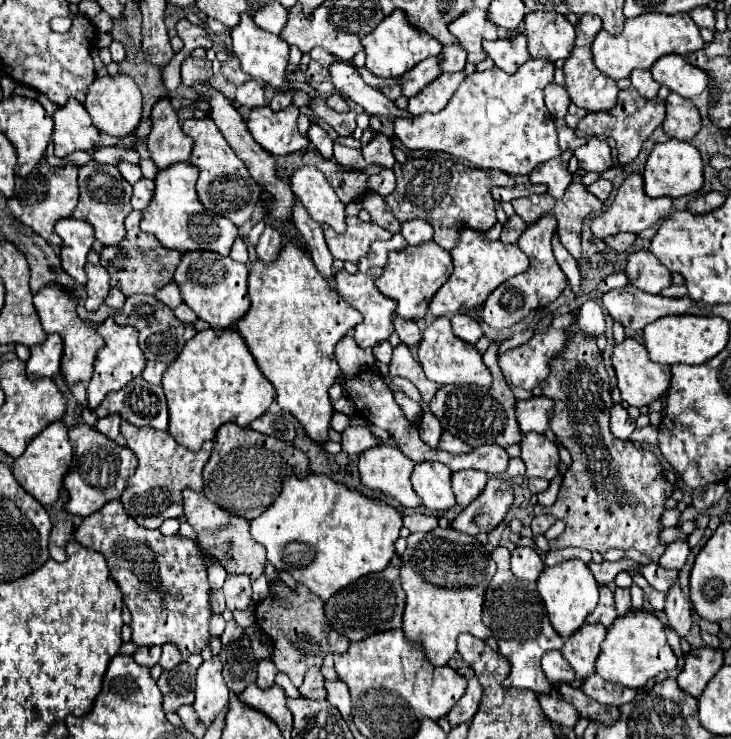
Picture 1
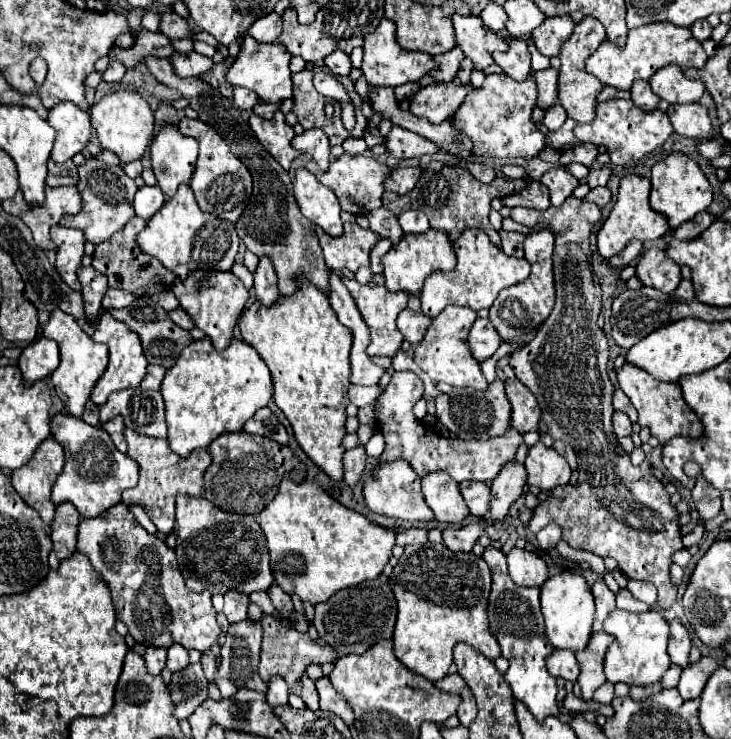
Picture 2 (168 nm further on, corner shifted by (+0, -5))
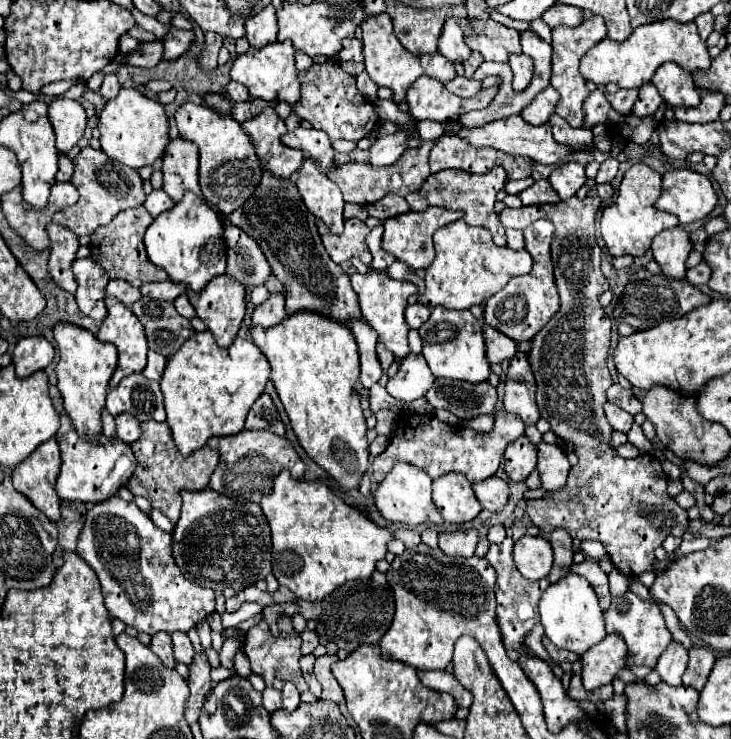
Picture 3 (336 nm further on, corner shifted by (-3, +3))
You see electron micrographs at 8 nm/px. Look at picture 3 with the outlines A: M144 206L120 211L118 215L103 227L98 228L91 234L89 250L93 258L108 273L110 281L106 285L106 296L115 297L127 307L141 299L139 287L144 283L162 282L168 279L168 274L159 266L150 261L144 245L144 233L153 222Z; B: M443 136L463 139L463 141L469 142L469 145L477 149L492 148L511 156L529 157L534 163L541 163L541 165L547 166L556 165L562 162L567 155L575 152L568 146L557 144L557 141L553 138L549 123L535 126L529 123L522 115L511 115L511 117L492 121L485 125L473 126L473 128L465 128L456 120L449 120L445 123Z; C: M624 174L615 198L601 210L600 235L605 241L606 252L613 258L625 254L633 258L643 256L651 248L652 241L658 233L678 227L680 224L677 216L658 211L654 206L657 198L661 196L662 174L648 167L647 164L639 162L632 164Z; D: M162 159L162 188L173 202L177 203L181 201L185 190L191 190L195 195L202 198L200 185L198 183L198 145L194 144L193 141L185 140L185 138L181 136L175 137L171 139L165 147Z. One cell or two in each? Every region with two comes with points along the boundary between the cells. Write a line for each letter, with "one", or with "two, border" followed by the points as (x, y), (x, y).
A: two, border (110, 279), (124, 279), (138, 288)
B: one
C: one
D: one

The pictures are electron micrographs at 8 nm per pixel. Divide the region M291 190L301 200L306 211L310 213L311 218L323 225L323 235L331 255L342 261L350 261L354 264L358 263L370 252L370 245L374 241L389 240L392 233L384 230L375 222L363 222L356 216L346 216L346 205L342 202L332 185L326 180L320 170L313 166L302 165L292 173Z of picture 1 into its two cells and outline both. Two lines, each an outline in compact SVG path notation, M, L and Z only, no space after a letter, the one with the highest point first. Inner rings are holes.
M302 165L292 173L291 190L301 200L311 218L329 225L337 234L346 232L346 205L320 170Z
M347 216L346 232L337 234L329 225L323 225L323 235L331 255L342 261L358 263L370 252L374 241L389 240L392 233L375 222L363 222L356 216Z

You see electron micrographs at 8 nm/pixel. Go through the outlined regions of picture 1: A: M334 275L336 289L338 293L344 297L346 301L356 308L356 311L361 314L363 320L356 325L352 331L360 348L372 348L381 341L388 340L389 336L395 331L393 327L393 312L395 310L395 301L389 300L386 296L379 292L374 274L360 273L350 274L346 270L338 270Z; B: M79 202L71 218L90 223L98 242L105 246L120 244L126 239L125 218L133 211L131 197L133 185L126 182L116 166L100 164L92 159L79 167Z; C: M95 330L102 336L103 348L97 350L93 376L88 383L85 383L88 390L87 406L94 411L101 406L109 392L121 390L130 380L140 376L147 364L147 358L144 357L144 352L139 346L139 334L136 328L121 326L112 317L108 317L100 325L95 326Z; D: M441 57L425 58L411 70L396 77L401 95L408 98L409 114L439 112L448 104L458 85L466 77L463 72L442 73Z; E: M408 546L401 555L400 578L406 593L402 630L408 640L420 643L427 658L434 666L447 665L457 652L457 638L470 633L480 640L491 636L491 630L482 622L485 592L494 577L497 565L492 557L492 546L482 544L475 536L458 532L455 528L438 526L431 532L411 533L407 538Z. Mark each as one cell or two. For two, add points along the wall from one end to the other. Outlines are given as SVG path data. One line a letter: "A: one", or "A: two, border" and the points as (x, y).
A: one
B: one
C: one
D: two, border (441, 73), (424, 86), (408, 99)
E: one

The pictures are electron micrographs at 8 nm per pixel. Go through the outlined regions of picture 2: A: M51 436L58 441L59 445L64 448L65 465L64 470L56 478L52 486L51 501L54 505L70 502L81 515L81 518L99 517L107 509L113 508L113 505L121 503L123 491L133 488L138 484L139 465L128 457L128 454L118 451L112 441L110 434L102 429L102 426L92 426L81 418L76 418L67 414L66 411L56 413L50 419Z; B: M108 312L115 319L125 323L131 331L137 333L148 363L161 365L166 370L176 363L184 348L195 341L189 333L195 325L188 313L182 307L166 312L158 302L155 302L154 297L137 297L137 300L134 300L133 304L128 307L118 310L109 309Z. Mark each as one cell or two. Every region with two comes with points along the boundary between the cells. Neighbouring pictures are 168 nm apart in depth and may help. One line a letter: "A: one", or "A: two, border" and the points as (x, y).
A: one
B: two, border (169, 312), (169, 317), (188, 331)

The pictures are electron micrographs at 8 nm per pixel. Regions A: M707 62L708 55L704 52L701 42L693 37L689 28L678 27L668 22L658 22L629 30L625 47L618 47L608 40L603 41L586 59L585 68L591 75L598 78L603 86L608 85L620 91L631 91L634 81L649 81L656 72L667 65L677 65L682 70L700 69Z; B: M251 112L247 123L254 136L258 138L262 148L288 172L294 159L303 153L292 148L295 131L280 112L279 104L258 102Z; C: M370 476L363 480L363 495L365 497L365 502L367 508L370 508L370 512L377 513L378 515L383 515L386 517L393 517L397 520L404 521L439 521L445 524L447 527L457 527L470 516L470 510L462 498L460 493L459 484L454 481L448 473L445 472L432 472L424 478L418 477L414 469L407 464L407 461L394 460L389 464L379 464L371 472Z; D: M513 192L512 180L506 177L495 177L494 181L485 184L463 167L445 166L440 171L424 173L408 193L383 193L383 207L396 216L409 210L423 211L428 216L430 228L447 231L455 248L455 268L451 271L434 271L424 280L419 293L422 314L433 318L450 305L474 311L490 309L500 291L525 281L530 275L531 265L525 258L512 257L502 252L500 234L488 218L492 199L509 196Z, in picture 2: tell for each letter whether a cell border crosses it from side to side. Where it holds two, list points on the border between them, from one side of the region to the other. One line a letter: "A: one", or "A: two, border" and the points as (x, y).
A: one
B: two, border (278, 110), (268, 118), (262, 118), (252, 113)
C: two, border (421, 478), (420, 487), (423, 499), (435, 518)
D: two, border (452, 241), (465, 228), (477, 227), (500, 248)

